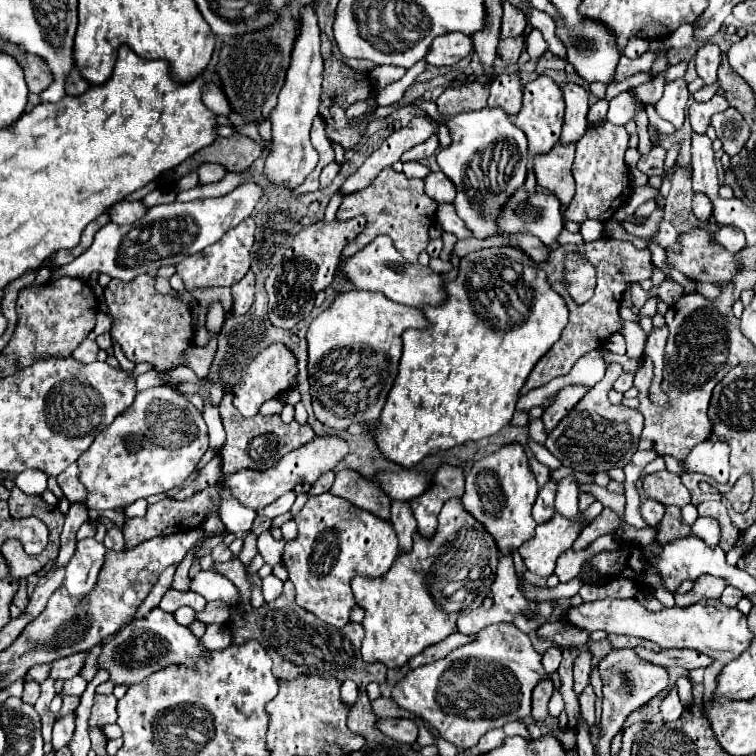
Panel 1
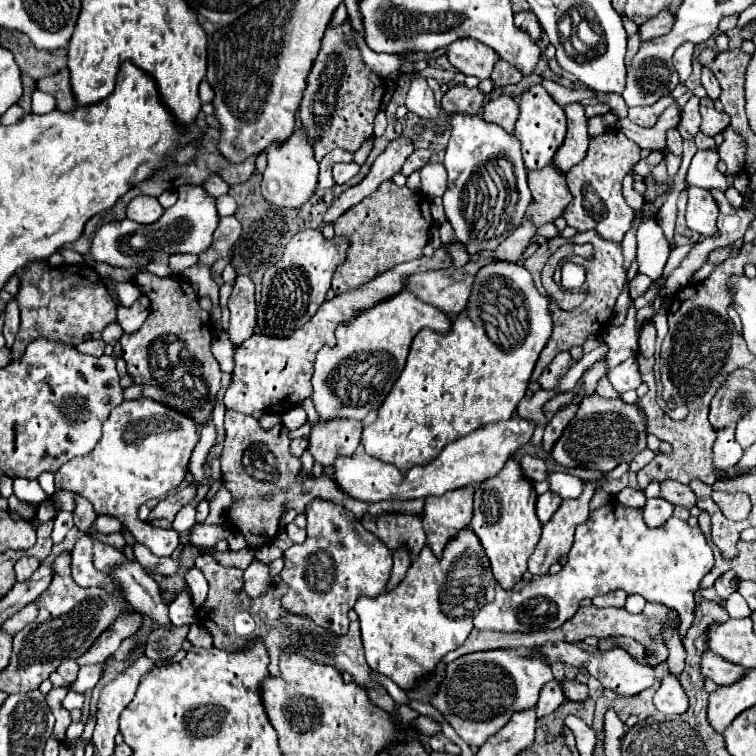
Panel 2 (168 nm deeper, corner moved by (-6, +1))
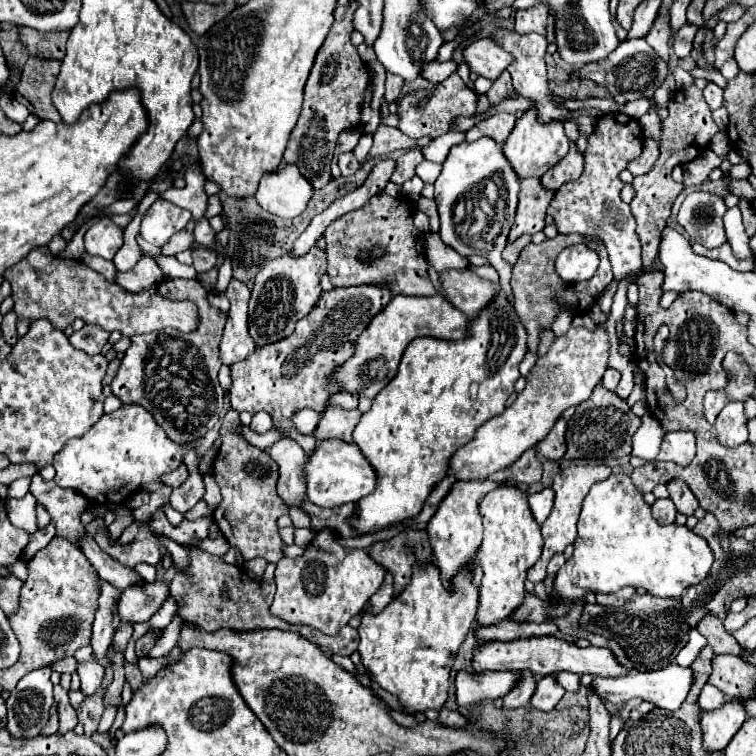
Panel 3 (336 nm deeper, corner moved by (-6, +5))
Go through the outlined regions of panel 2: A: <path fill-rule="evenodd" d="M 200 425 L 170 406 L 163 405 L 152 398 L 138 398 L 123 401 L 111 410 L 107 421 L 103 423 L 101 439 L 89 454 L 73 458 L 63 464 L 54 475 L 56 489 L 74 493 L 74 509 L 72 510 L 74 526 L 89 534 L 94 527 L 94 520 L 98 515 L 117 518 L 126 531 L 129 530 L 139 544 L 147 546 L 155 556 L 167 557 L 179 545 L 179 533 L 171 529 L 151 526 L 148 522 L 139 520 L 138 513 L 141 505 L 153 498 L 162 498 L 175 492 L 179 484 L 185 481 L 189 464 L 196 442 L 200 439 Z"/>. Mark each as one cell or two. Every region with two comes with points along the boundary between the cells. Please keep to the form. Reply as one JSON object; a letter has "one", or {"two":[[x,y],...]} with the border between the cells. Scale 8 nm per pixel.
{"A":{"two":[[74,494],[78,493],[83,496],[92,505],[97,515]]}}

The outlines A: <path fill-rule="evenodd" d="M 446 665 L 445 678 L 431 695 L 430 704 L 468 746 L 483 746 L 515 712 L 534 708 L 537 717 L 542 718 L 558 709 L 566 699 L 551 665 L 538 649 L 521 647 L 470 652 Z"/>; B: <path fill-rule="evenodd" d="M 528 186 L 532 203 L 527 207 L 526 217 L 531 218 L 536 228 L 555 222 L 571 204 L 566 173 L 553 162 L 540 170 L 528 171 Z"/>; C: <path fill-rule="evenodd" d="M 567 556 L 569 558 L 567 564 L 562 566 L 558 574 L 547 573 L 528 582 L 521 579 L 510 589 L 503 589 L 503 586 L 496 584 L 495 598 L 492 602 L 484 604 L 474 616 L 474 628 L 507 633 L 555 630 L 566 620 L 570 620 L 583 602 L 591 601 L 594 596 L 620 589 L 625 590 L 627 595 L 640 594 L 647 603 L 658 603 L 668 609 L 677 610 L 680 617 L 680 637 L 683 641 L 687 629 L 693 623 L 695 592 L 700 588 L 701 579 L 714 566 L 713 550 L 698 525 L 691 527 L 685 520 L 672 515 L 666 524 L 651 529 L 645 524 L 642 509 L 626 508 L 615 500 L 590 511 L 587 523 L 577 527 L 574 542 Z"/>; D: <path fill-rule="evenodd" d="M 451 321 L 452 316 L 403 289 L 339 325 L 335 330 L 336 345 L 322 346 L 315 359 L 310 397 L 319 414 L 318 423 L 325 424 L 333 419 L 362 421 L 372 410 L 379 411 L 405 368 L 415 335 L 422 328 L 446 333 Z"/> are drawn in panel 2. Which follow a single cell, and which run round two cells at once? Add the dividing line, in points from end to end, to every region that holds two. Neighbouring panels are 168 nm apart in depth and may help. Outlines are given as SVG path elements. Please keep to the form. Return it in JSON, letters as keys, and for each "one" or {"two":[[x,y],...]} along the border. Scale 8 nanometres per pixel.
{"A":{"two":[[555,681],[549,681],[539,690],[534,709]]},"B":"one","C":"one","D":"one"}

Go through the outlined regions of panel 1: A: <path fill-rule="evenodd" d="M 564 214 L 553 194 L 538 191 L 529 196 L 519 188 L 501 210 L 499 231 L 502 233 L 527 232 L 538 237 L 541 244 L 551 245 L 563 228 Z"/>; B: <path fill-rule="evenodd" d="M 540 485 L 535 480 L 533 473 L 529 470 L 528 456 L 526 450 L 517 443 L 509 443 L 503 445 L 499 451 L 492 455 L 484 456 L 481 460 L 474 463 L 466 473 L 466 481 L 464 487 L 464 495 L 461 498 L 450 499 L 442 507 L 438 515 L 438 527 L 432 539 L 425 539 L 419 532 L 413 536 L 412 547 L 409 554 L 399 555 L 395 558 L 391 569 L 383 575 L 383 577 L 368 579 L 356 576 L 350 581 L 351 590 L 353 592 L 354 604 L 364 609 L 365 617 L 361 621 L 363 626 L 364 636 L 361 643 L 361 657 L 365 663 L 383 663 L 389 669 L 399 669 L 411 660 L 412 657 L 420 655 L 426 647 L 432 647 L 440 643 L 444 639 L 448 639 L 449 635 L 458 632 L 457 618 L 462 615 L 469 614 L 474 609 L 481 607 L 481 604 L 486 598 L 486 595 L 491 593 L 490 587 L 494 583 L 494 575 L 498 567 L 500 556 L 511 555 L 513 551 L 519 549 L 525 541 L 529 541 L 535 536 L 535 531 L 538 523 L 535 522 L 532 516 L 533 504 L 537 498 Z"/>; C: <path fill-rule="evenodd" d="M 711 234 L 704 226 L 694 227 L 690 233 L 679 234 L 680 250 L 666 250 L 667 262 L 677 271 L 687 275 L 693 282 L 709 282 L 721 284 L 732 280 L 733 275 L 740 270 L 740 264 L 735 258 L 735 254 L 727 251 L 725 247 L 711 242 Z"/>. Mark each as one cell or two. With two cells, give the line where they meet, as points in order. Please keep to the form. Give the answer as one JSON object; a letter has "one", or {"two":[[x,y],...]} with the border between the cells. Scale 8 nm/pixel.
{"A":"one","B":{"two":[[460,498],[461,505],[493,539],[499,556]]},"C":"one"}

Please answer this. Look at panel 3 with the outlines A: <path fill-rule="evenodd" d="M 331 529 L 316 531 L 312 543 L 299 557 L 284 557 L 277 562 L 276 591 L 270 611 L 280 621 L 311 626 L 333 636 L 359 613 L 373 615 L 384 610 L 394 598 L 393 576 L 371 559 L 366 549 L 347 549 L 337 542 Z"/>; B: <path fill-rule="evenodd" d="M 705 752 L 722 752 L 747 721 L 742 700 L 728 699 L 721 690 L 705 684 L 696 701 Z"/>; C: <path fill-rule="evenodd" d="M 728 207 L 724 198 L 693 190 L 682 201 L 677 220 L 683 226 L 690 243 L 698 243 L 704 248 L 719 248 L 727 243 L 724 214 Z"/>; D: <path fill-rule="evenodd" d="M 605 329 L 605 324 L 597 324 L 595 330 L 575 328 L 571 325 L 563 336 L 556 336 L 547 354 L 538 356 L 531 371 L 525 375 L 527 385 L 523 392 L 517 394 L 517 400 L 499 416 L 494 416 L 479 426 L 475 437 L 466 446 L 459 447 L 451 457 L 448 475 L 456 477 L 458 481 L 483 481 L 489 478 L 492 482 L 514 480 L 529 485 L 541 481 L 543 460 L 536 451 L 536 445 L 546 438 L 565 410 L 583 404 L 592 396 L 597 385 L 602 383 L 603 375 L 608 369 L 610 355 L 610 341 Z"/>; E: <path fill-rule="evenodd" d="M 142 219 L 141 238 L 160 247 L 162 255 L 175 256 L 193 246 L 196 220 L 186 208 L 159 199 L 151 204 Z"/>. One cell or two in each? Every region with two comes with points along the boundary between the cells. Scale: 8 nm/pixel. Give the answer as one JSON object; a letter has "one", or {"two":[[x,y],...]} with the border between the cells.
{"A":{"two":[[386,573],[378,589],[360,609],[361,612]]},"B":{"two":[[727,698],[716,709],[700,713]]},"C":"one","D":{"two":[[535,447],[527,449],[508,466],[494,471],[489,477]]},"E":{"two":[[192,217],[184,227],[160,247]]}}

